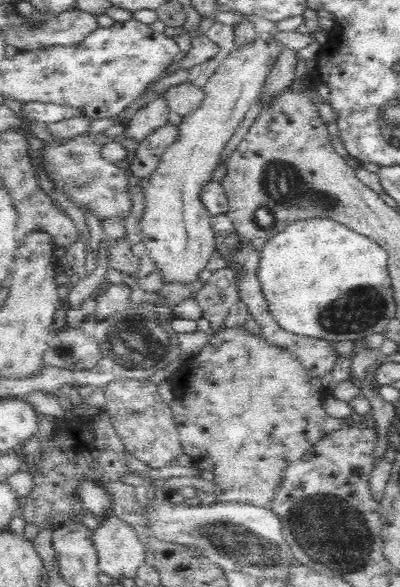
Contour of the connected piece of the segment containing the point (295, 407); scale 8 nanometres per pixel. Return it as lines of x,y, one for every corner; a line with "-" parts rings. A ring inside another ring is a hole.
223,324
217,331
213,331
213,334
208,336
208,342
202,347
199,354
178,363
177,369
171,374
169,383
172,386
173,399
168,404
172,411
173,423
177,426
184,453
196,460
200,460
203,457
209,457
209,459
213,460
215,465
215,479
213,482
216,484
214,494
219,502
239,502
257,506
268,506
271,499
273,499
279,481
281,481
283,469
289,463
301,459
301,455
305,455
305,452
309,451
311,443
323,439
325,435
329,435
331,431
335,431
335,429
344,425
342,418
331,417
323,409
320,392
327,393
330,388
323,385
322,376
313,375
312,371
308,367
305,367
305,364
286,347
271,343
270,339
267,339
265,335
255,335
255,333
247,331
241,325
227,327
227,325

